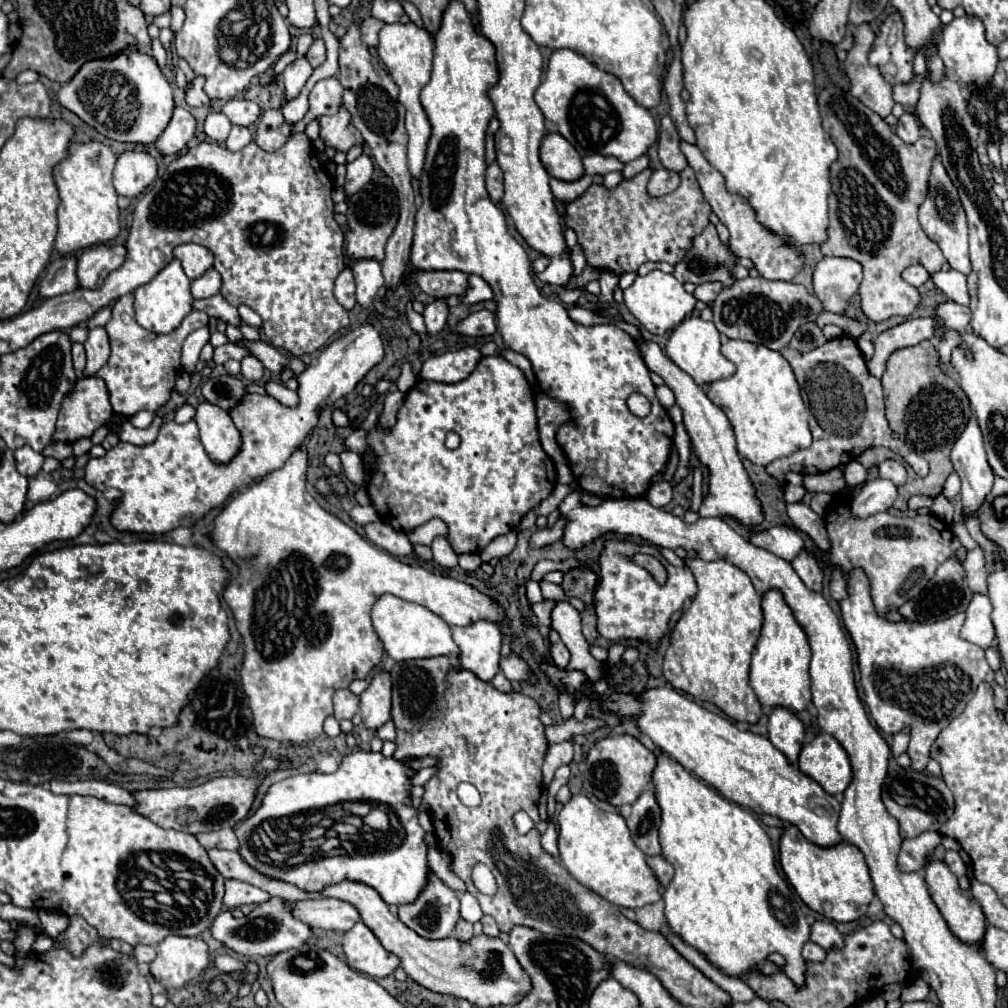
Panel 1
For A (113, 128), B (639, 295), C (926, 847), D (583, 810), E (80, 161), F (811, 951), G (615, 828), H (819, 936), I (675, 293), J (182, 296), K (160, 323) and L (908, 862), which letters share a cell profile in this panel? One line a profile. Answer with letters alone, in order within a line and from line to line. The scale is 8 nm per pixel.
A
B I
C L
D G
E
F
H
J K

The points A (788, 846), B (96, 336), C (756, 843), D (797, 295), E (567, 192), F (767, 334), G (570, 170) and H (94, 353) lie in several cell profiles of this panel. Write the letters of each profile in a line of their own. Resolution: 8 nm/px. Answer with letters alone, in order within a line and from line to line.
A
B H
C
D F
E
G

